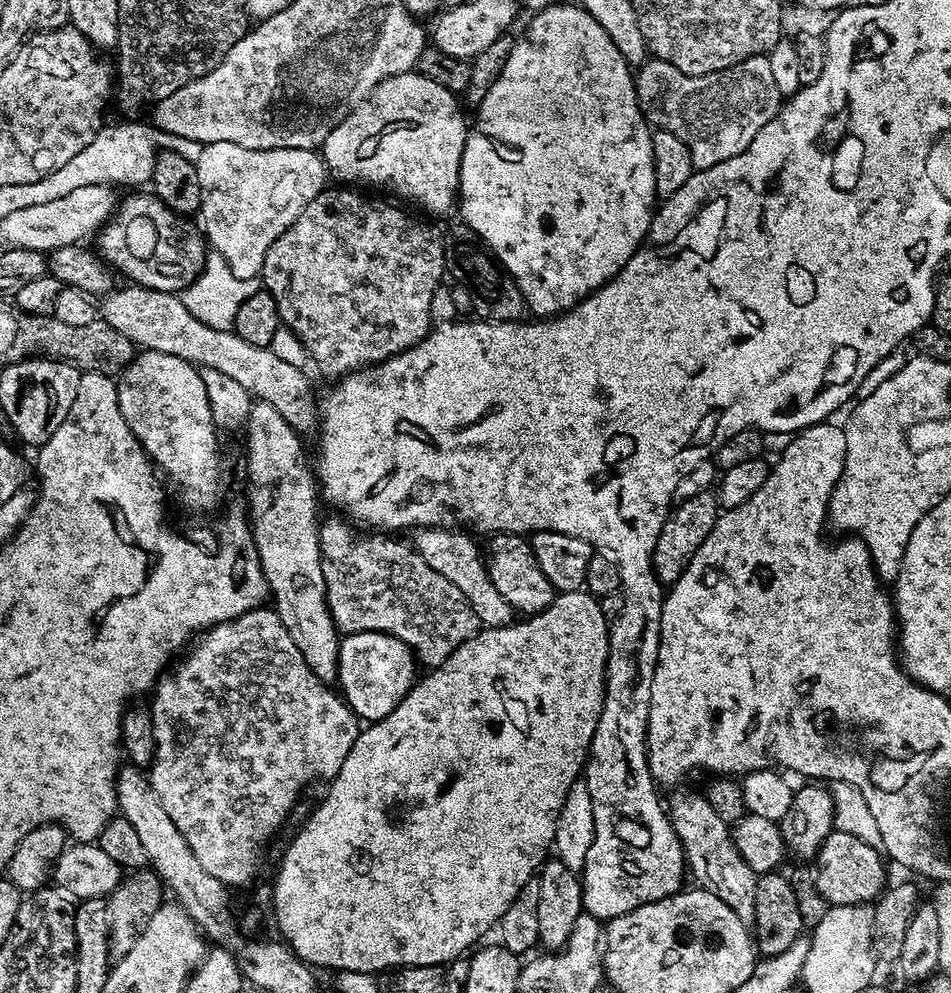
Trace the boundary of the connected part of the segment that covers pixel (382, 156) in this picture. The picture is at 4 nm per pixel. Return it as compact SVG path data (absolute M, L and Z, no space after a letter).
M418 71L403 72L397 76L387 76L380 85L370 93L370 95L359 104L352 113L348 115L342 122L338 122L338 126L334 126L334 130L330 130L330 134L324 140L322 145L322 159L332 172L337 176L337 181L352 182L348 180L357 180L360 184L369 184L372 188L385 188L388 192L397 192L404 200L413 200L420 208L425 208L428 212L440 216L443 212L448 212L457 207L458 193L460 191L460 163L462 162L462 150L464 143L468 137L469 125L464 124L464 116L460 113L461 101L458 99L457 93L451 92L446 86L440 86L438 82L434 82L434 78L428 78Z

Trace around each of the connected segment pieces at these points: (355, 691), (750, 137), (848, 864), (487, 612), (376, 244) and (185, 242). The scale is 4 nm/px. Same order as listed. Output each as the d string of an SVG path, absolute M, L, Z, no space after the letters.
M350 632L340 643L336 675L345 703L361 721L375 722L386 718L418 679L418 661L406 642L385 632Z
M767 55L751 56L726 70L705 76L687 76L682 74L682 70L670 66L670 62L648 58L635 69L634 79L636 97L644 111L644 119L653 129L674 134L674 138L682 138L690 150L692 167L696 170L718 166L718 162L726 162L726 158L734 158L745 152L750 142L754 142L754 134L758 134L766 122L779 114L782 103Z
M833 830L826 842L822 842L814 861L816 881L818 890L822 890L822 898L826 898L832 906L871 905L886 888L883 859L885 860L885 857L880 848L862 842L862 838L854 838L854 834Z
M422 528L415 533L414 547L425 562L434 566L442 578L450 578L462 594L470 602L474 614L478 614L481 625L484 628L505 628L507 624L513 623L514 609L506 598L498 592L494 582L490 580L490 574L484 565L481 545L471 540L473 537L464 530L453 530L451 528Z
M336 186L340 188L325 187L319 192L298 214L295 222L287 228L283 234L270 246L270 250L264 259L264 270L262 273L263 287L274 298L278 306L281 321L291 327L293 332L300 335L301 342L308 347L308 355L313 365L317 364L322 371L332 378L339 378L355 372L357 368L367 368L373 364L381 364L399 352L405 352L414 347L423 336L427 336L433 327L430 318L430 301L434 299L434 290L442 287L443 276L446 276L446 240L439 236L428 224L415 220L408 212L387 204L384 200L371 200L360 192L351 192L351 187Z
M148 190L133 192L136 192L133 196L125 200L123 197L112 219L100 229L98 251L117 273L129 276L133 285L179 294L196 281L204 269L205 241L201 233L200 236L196 233L191 219L174 212L157 195Z

